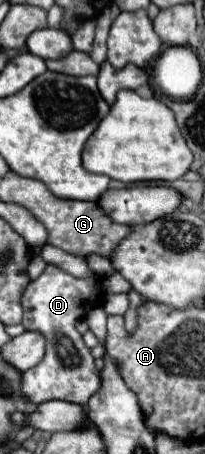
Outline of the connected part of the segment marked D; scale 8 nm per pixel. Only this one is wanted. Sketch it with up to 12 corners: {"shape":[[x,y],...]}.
{"shape":[[48,265],[22,295],[46,355],[24,371],[34,403],[78,405],[100,371],[74,329],[102,299],[98,277]]}

